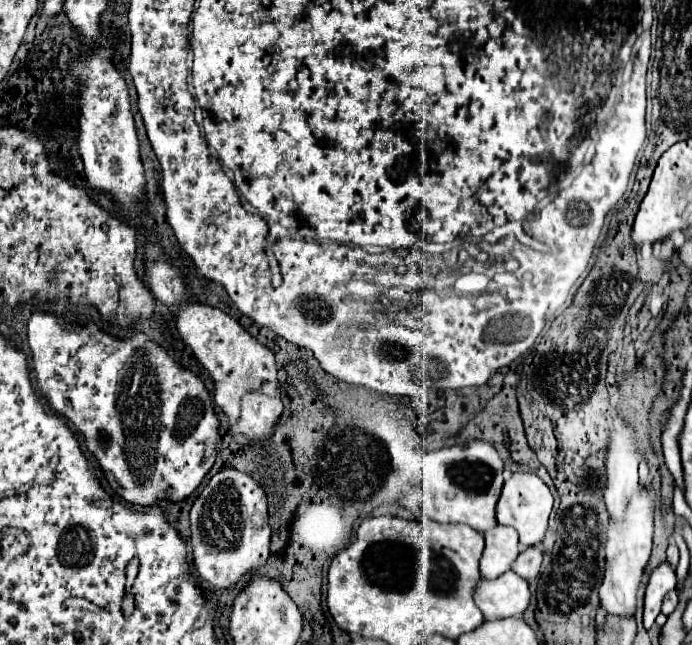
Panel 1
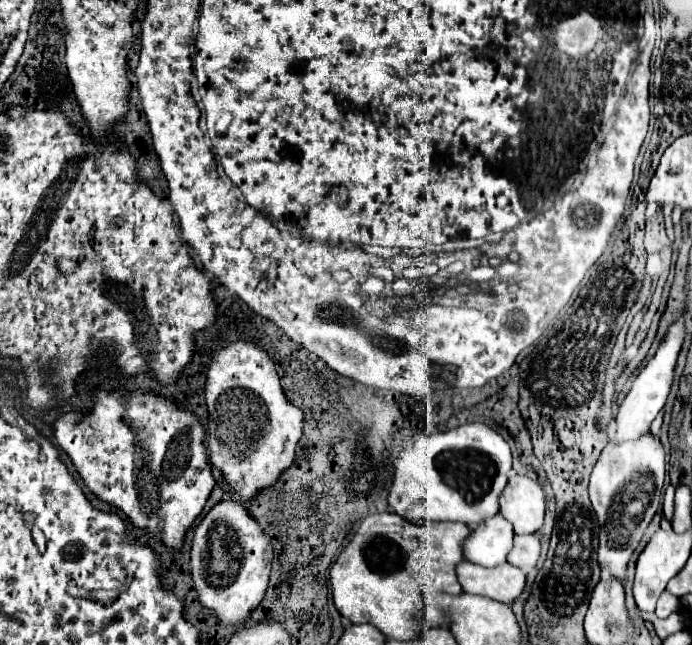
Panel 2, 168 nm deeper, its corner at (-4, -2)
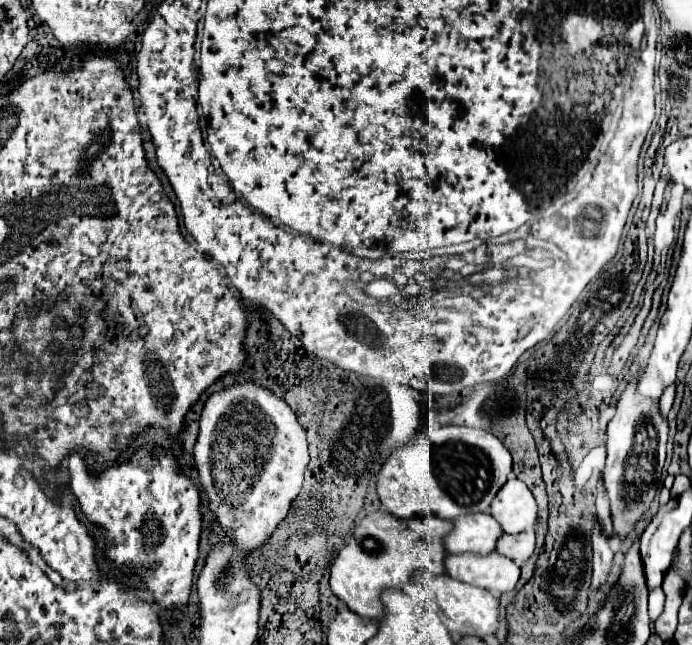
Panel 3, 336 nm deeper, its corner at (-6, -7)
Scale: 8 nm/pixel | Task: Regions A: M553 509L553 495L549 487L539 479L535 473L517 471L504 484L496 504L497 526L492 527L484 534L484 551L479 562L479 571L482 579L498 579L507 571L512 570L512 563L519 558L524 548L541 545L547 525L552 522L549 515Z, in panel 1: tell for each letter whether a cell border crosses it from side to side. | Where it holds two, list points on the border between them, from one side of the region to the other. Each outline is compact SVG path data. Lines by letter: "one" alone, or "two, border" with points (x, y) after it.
A: two, border (498, 524), (510, 525), (516, 531), (519, 545), (522, 549)

